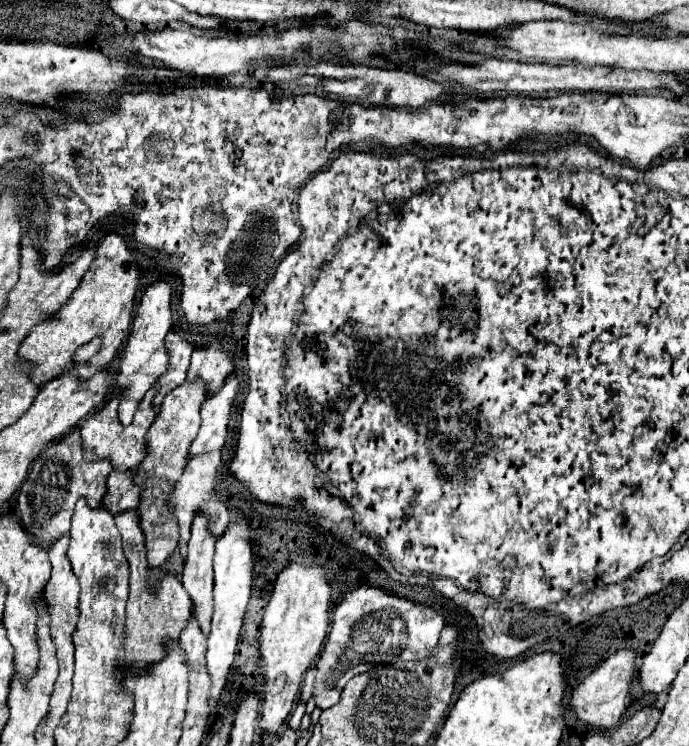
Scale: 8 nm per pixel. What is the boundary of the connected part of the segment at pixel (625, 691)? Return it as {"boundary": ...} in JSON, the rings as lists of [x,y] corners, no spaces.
{"boundary":[[[626,648],[618,650],[614,656],[606,658],[590,676],[586,676],[578,688],[572,692],[570,706],[576,710],[576,716],[584,720],[586,724],[594,724],[600,728],[614,728],[618,726],[622,714],[626,712],[630,704],[630,686],[634,680],[634,660],[636,660],[636,650]]]}

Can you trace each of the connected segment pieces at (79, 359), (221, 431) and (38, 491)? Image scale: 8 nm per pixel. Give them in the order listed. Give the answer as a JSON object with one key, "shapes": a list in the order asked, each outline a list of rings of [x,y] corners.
{"shapes":[[[[94,338],[92,342],[88,342],[88,344],[84,344],[84,346],[80,346],[78,350],[76,350],[76,358],[74,358],[74,364],[76,366],[86,366],[88,364],[88,360],[92,358],[92,356],[96,356],[100,352],[100,338]]],[[[232,372],[230,376],[226,376],[220,390],[202,404],[202,410],[200,410],[202,426],[200,426],[196,440],[192,442],[190,456],[200,454],[200,452],[218,450],[226,444],[230,408],[238,394],[238,388],[240,388],[240,382],[236,378],[236,372]]],[[[74,430],[62,440],[56,440],[40,452],[32,464],[20,492],[18,492],[18,518],[24,528],[32,532],[40,542],[52,544],[62,534],[68,534],[74,506],[80,496],[86,496],[90,504],[100,504],[106,494],[106,480],[112,472],[110,460],[90,462],[84,458],[80,430]]]]}

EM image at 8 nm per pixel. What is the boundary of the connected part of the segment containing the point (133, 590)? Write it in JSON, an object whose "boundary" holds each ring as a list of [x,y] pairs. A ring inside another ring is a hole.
{"boundary":[[[124,510],[114,516],[116,528],[122,534],[124,554],[130,564],[130,596],[126,604],[126,618],[124,618],[124,630],[126,630],[126,654],[124,654],[124,670],[138,662],[138,666],[152,664],[160,656],[164,656],[162,644],[168,638],[178,638],[180,628],[184,628],[188,620],[188,612],[192,606],[192,600],[188,592],[184,590],[182,582],[174,574],[166,574],[160,580],[152,578],[152,570],[146,560],[146,540],[144,530],[140,526],[140,514],[138,510]]]}

